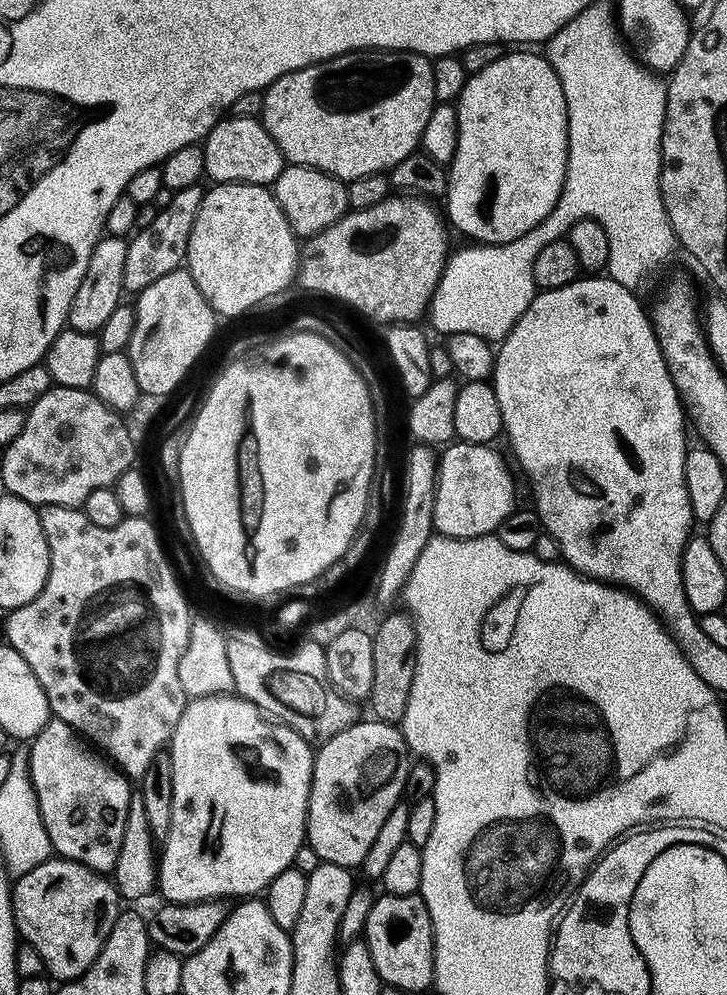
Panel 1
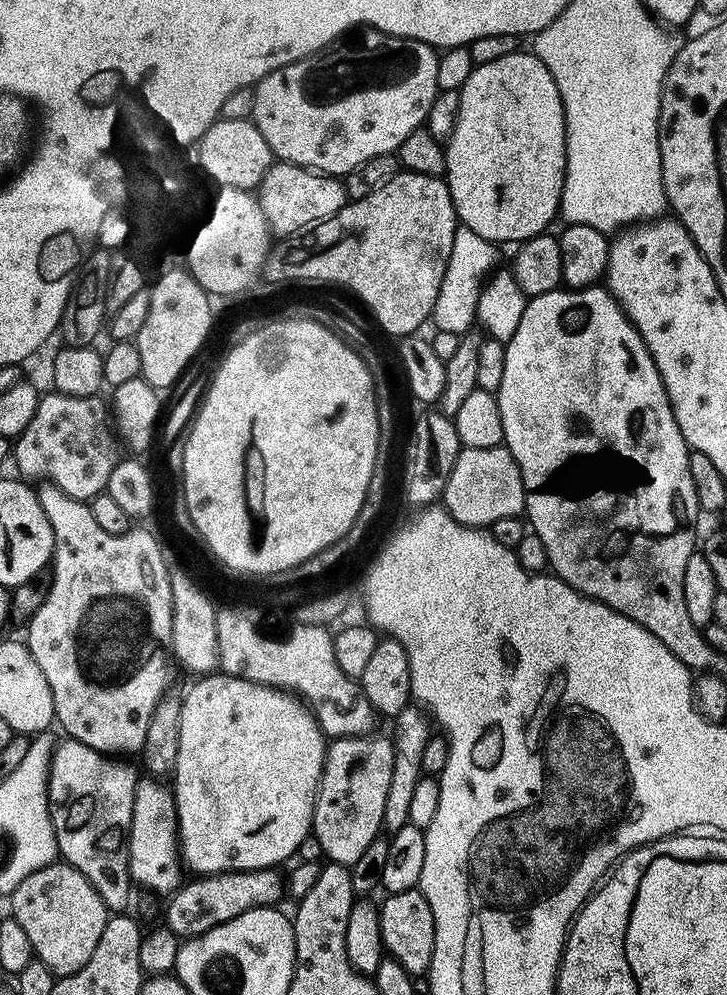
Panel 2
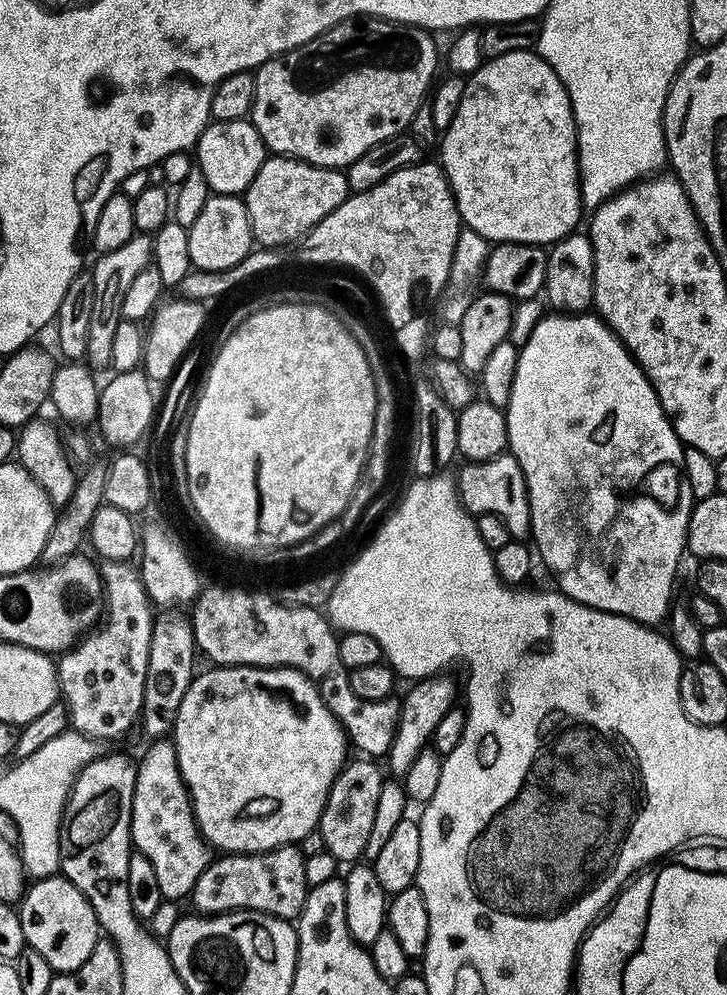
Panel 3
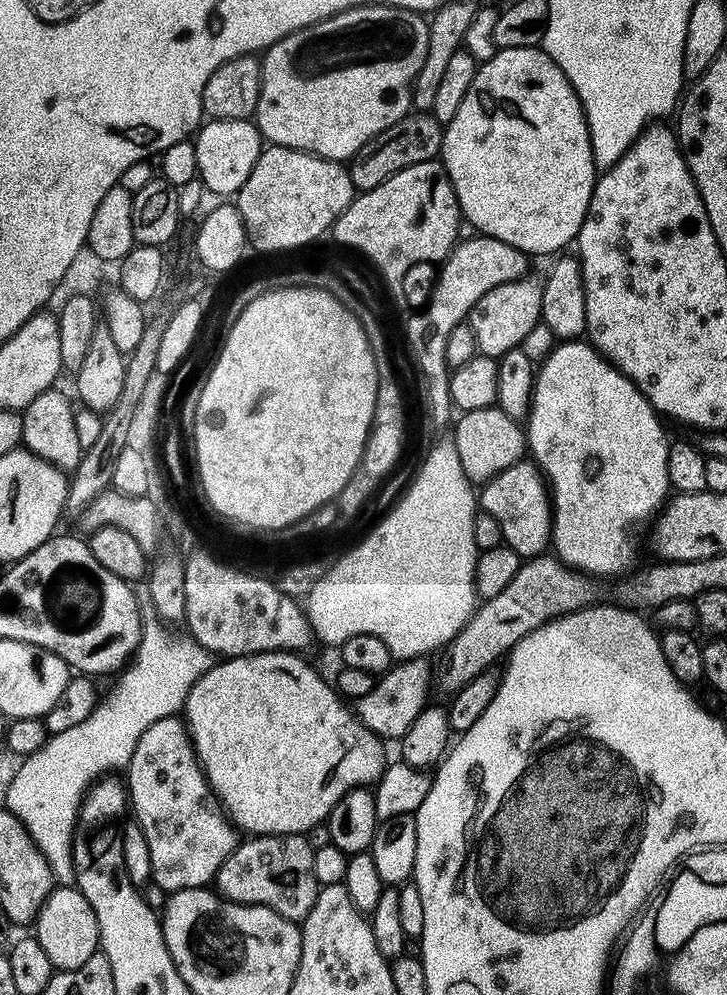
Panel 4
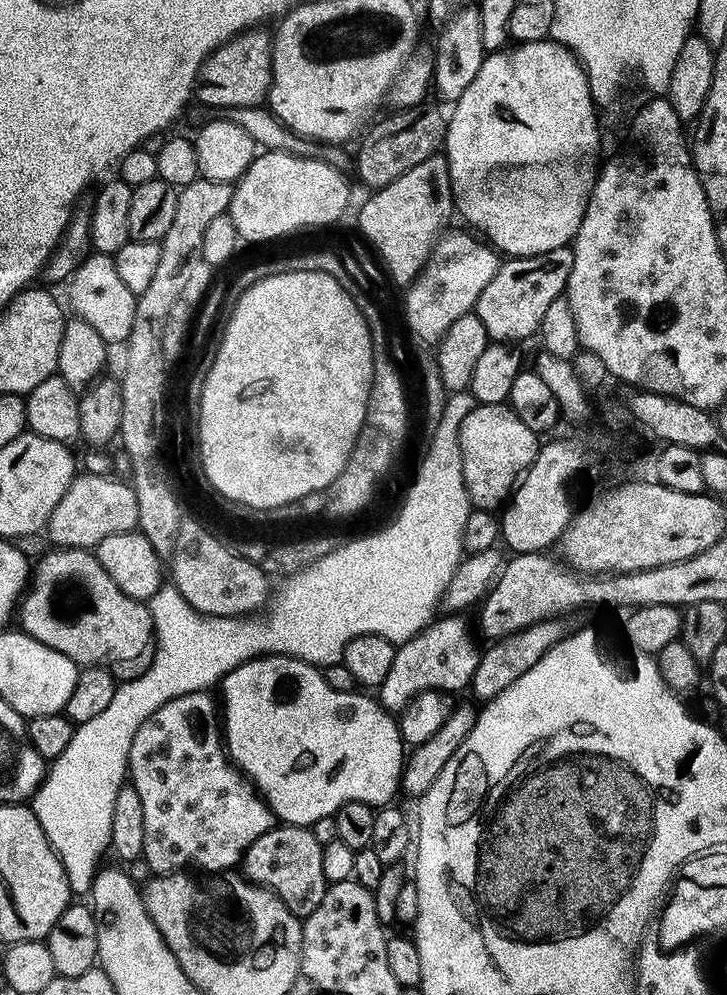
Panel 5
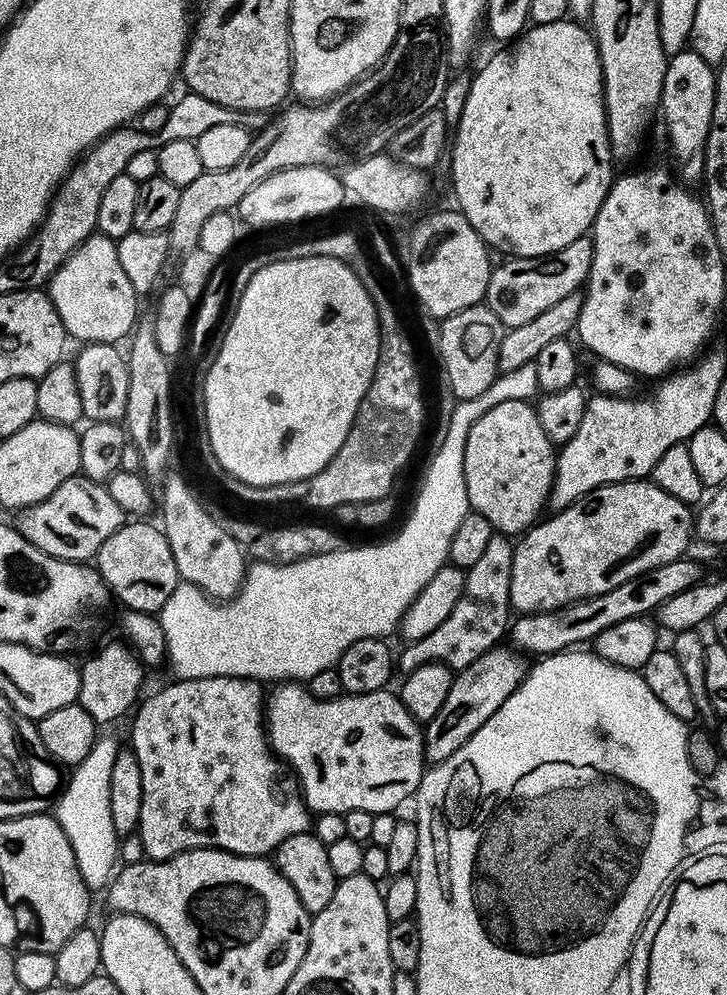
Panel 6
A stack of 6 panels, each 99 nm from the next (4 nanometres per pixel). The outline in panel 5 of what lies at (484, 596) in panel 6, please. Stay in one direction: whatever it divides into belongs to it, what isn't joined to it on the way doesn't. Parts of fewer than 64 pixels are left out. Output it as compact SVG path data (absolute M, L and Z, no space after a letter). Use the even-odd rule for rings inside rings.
M444 614L433 619L414 638L408 640L407 646L397 647L394 663L390 665L390 674L386 691L389 712L399 714L418 694L426 690L438 690L449 694L457 694L471 685L474 670L478 670L481 645L476 645L472 637L472 628L460 614Z

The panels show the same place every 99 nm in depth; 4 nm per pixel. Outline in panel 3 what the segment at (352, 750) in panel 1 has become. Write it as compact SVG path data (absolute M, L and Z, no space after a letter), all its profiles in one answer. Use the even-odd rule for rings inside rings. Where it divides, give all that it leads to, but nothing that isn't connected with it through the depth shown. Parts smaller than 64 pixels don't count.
M372 758L349 759L340 769L326 798L326 806L320 815L318 830L326 838L326 852L337 862L356 862L363 857L370 829L374 826L374 813L378 810L378 794L386 783L385 773Z

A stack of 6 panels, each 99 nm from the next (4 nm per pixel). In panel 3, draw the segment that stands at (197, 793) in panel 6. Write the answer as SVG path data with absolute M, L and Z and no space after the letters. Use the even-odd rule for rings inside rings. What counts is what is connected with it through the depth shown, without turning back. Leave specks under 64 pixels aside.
M171 739L153 740L136 765L136 785L132 799L132 843L154 865L158 886L166 900L177 902L191 897L194 882L210 863L210 845L196 826L192 797L176 761L176 746Z

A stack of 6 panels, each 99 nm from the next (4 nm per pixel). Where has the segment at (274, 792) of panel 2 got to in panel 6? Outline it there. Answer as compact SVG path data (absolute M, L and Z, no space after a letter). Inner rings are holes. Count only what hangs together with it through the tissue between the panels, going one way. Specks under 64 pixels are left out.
M280 682L275 685L273 692L269 691L266 696L266 731L272 745L272 751L284 761L285 765L294 773L301 792L304 793L304 803L308 805L313 813L338 812L346 813L350 810L366 810L373 814L377 812L397 811L396 807L404 799L415 797L416 788L420 785L420 779L424 777L426 771L426 761L424 758L424 728L421 721L416 720L406 710L406 706L401 702L399 695L395 691L385 690L383 692L371 692L370 694L358 694L349 696L341 694L332 700L319 700L310 695L307 687L300 682Z

